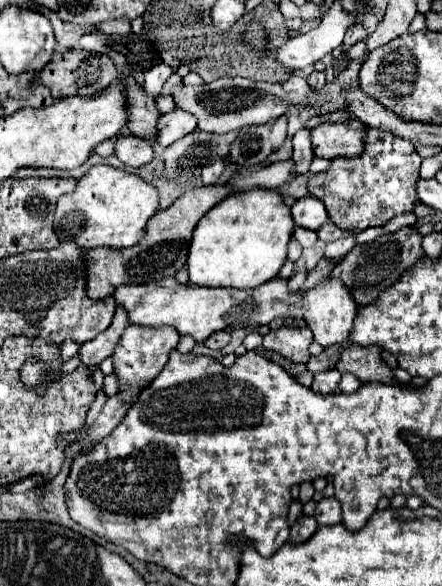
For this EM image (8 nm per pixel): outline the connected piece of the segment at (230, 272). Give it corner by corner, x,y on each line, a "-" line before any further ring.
251,189
225,197
213,209
209,209
193,231
193,239
187,255
189,283
197,287
233,287
233,289
255,289
277,277
279,269
287,261
287,243
291,239
295,221
291,219
289,207
281,195
271,189

